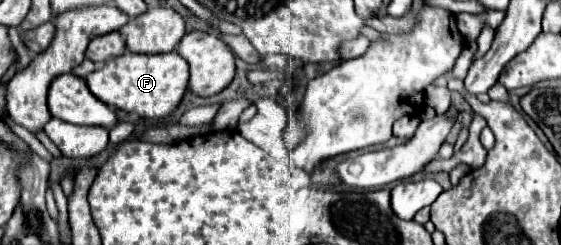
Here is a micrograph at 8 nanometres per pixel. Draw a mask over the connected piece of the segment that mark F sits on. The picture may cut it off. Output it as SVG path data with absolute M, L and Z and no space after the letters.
M124 52L122 56L110 58L94 72L86 76L90 92L100 98L104 104L134 112L144 118L162 118L168 116L182 100L188 88L188 62L178 52L166 54L134 54Z

